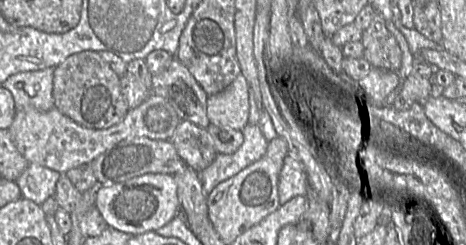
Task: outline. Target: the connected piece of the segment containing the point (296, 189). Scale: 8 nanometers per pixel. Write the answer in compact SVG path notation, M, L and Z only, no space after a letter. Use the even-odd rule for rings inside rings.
M287 154L279 175L280 205L296 196L304 196L308 190L308 177L303 164Z

